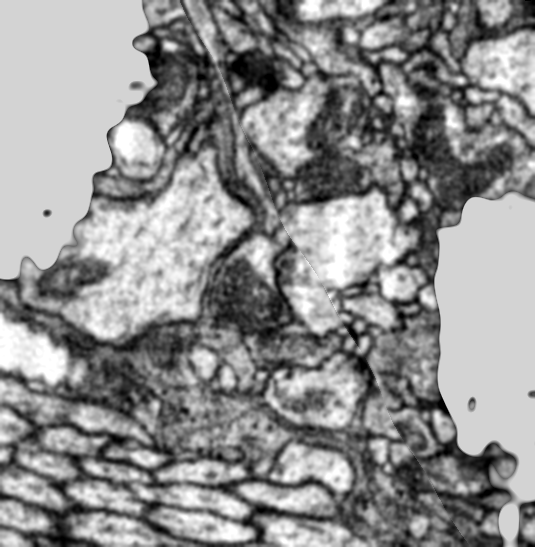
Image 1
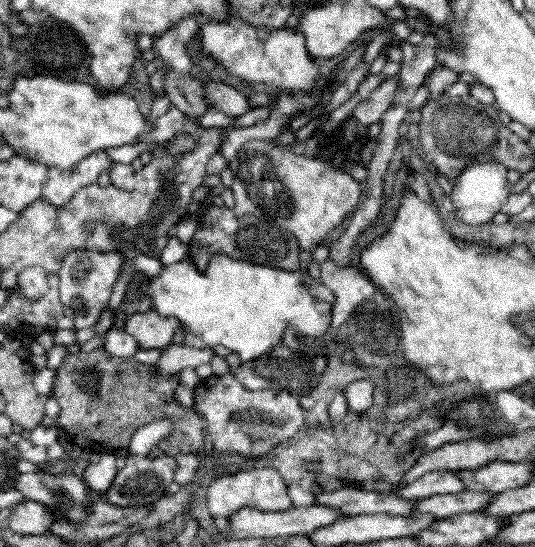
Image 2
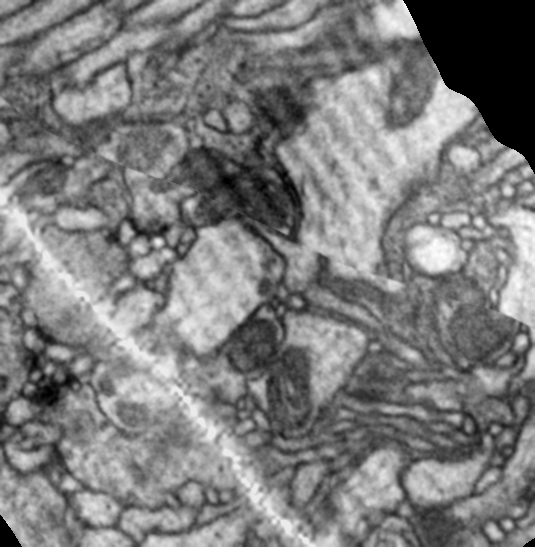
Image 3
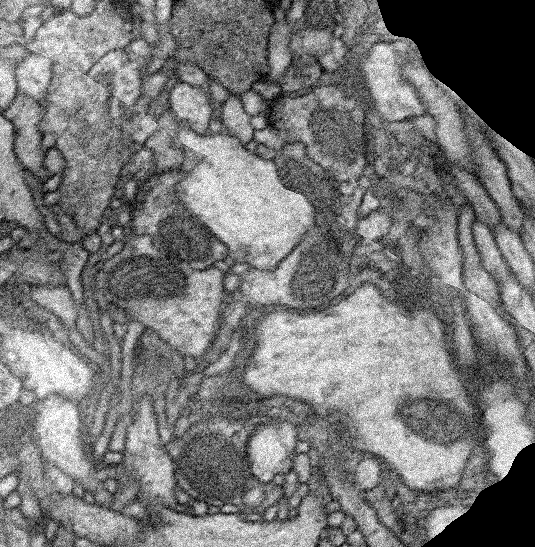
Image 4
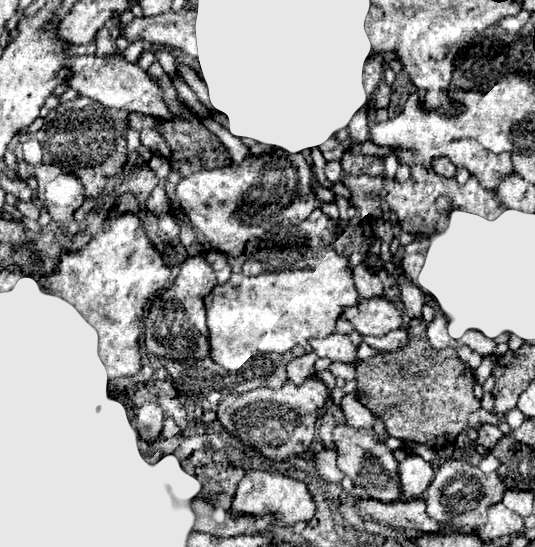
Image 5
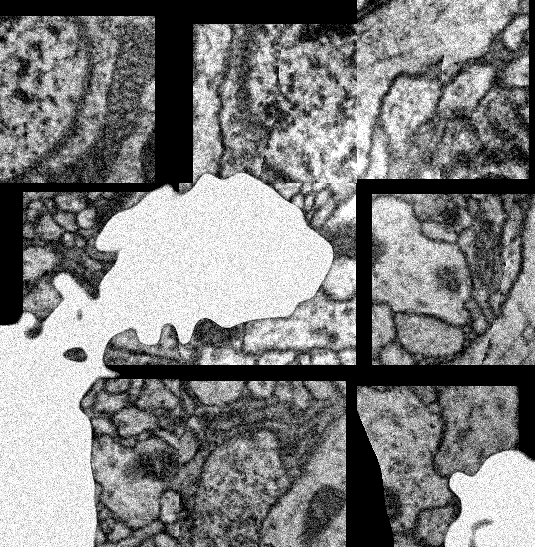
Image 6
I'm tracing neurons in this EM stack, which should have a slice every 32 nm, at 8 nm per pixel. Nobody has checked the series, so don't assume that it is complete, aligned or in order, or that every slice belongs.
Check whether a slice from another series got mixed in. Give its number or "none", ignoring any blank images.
6

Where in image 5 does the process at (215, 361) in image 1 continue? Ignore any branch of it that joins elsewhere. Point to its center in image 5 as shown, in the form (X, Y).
(151, 415)

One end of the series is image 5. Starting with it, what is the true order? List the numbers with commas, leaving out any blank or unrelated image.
5, 4, 3, 2, 1

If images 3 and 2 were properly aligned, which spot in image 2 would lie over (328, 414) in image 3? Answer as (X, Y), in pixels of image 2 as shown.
(285, 144)

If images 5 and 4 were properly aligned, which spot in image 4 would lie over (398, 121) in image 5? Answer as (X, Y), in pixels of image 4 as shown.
(15, 218)

